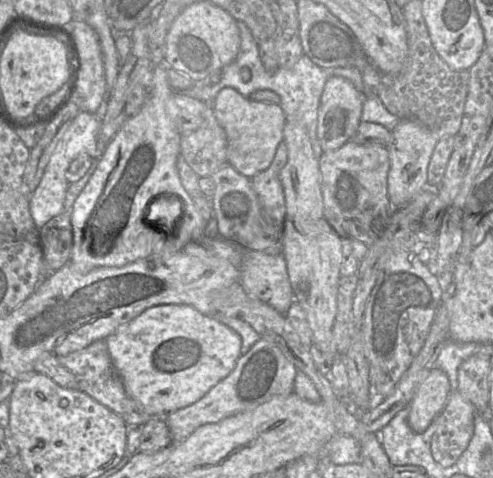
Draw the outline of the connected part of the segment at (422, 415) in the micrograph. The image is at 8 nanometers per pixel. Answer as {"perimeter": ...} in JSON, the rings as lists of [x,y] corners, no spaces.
{"perimeter":[[[431,368],[408,406],[410,428],[416,433],[423,433],[442,411],[450,392],[447,374],[438,368]]]}

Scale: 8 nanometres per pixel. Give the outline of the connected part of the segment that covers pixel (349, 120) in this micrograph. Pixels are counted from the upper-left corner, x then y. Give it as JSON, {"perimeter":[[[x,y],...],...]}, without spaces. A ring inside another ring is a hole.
{"perimeter":[[[331,75],[324,87],[318,109],[317,136],[323,151],[334,151],[356,133],[361,122],[363,95],[347,79]]]}

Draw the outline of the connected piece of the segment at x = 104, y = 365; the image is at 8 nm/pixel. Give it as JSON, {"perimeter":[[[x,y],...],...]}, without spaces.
{"perimeter":[[[106,339],[97,340],[81,350],[60,356],[58,361],[75,376],[79,390],[122,417],[129,428],[142,427],[153,419],[126,393],[123,380],[110,357]]]}

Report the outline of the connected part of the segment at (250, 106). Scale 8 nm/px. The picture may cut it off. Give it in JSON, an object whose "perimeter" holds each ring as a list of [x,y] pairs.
{"perimeter":[[[223,88],[211,103],[213,112],[227,134],[228,163],[250,179],[265,171],[272,163],[277,147],[283,141],[286,116],[279,104],[259,102],[237,90]]]}

